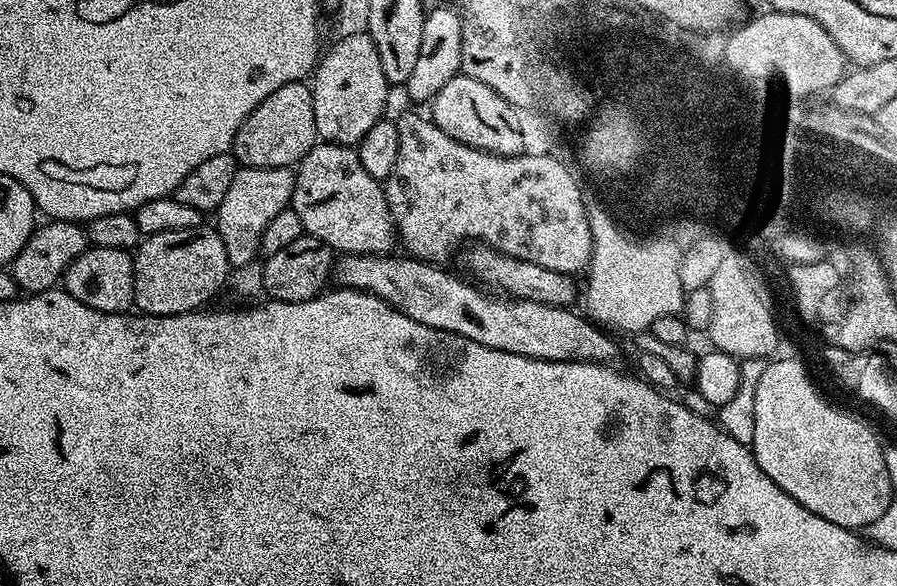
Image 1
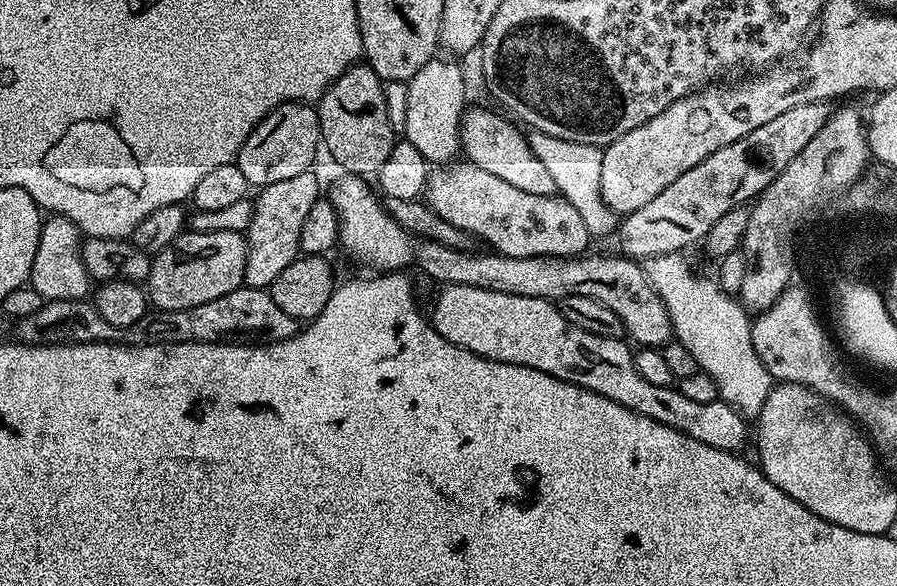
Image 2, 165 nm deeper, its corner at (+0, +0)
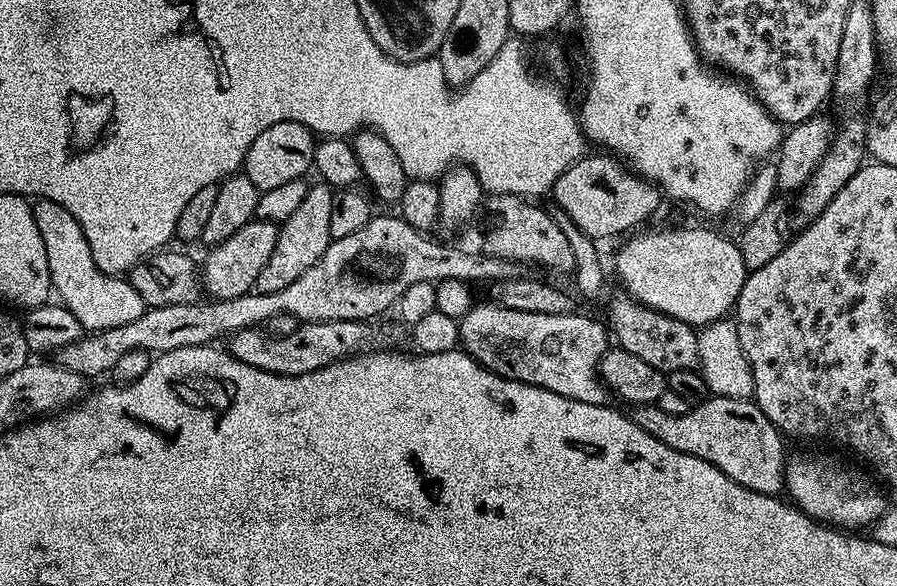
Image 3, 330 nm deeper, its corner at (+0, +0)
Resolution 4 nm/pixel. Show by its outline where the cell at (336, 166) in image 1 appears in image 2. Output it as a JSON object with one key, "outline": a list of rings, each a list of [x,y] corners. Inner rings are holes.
{"outline":[[[351,174],[341,177],[341,180],[333,182],[330,193],[332,205],[338,214],[338,244],[354,259],[369,264],[372,270],[398,272],[407,269],[407,264],[417,260],[424,267],[425,274],[430,279],[437,280],[437,285],[440,286],[478,286],[478,290],[494,290],[502,294],[518,294],[526,298],[542,298],[553,302],[558,302],[570,294],[582,294],[582,298],[594,298],[594,302],[602,302],[602,306],[614,310],[624,327],[624,336],[633,345],[663,349],[664,345],[673,339],[672,323],[666,306],[650,286],[643,267],[635,260],[629,260],[628,257],[619,254],[582,254],[577,258],[549,258],[501,256],[492,250],[454,250],[433,240],[417,239],[398,222],[394,222],[394,218],[384,209],[381,197],[365,177]]]}

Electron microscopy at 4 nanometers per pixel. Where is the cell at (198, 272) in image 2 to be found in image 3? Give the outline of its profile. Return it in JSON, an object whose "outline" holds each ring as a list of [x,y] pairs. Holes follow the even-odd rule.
{"outline":[[[253,218],[242,230],[230,234],[228,240],[209,247],[208,257],[202,260],[202,288],[213,300],[229,300],[239,296],[247,296],[258,282],[258,274],[262,274],[266,262],[270,262],[270,254],[274,254],[274,246],[278,242],[279,227],[268,220]]]}

